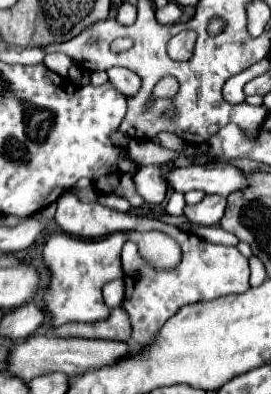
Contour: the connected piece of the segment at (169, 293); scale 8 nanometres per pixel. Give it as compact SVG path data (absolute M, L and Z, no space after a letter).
M168 224L168 236L174 238L182 248L182 260L172 270L152 270L144 258L138 254L136 242L128 242L128 254L122 254L124 266L124 282L126 282L126 298L122 308L128 312L132 322L132 342L148 344L160 326L178 312L178 308L200 302L214 300L226 294L242 294L250 288L248 284L248 258L244 258L234 246L220 246L206 242L194 234L176 230L176 226Z

